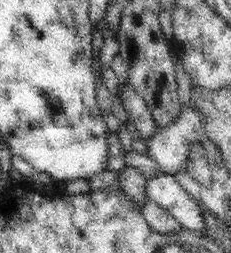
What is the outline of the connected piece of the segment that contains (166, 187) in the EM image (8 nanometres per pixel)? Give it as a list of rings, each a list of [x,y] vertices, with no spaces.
[[[163,175],[159,179],[151,179],[147,183],[147,200],[153,200],[163,209],[175,216],[175,220],[184,231],[202,234],[207,223],[201,211],[202,204],[193,198],[177,179],[171,175]]]

